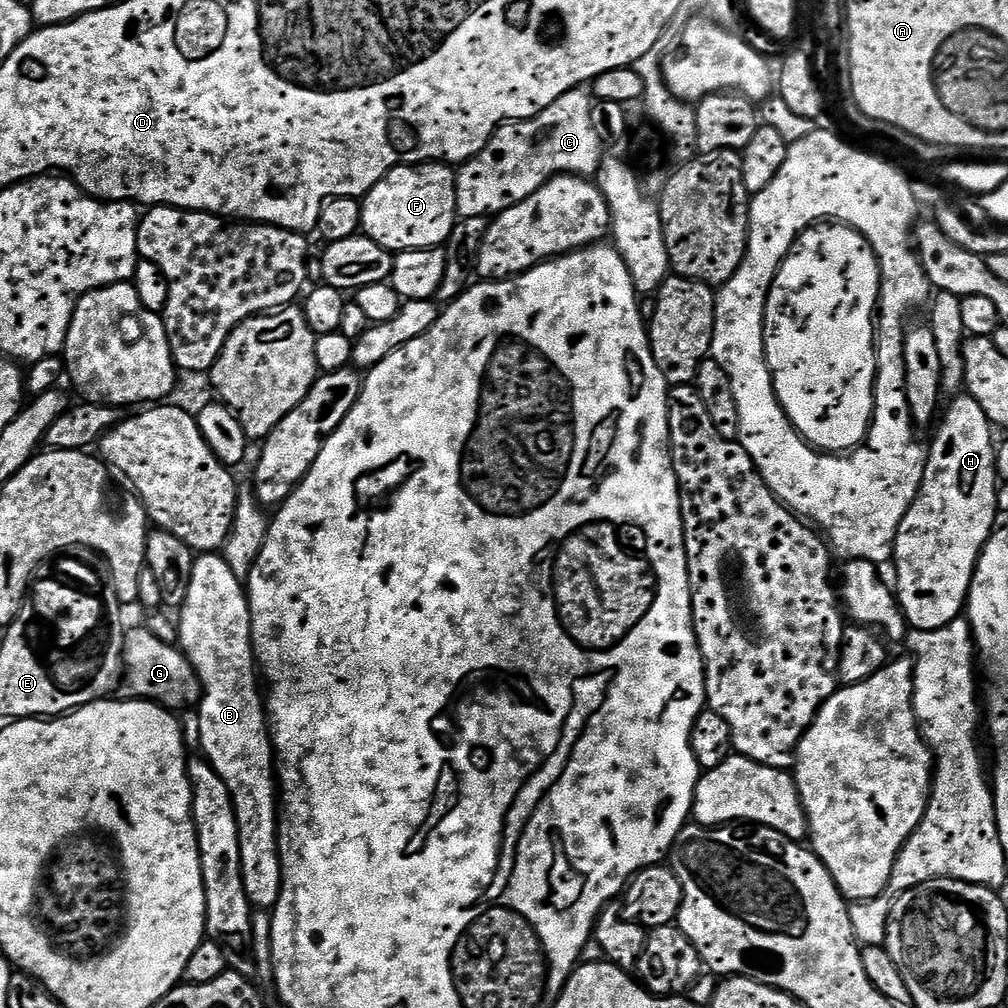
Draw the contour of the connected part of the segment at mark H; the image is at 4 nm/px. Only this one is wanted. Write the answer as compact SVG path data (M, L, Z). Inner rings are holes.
M967 394L954 397L949 404L947 401L939 417L939 424L940 429L932 440L932 448L930 444L927 449L928 460L924 464L924 477L920 483L920 489L914 502L906 510L906 518L902 518L898 526L894 549L896 599L900 601L904 619L916 630L941 628L961 619L968 602L972 576L980 560L980 552L998 524L996 521L996 516L998 517L996 506L997 445L994 440L992 444L994 426L986 418L982 406L978 406L978 402L974 402L974 398Z

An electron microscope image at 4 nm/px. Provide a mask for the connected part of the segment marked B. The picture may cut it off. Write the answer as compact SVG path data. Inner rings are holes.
M200 554L193 559L192 573L190 574L190 590L186 590L186 602L178 610L178 627L180 630L180 638L178 647L184 653L185 658L190 662L190 666L194 666L196 676L200 680L200 691L202 693L198 705L200 713L200 729L202 730L202 738L200 739L199 751L205 760L211 764L212 768L222 778L222 782L226 782L226 786L232 795L232 801L236 807L236 817L238 818L238 838L240 839L240 849L242 850L242 882L246 886L246 894L248 901L257 909L265 908L271 910L276 907L280 891L282 890L282 866L280 865L280 847L278 846L278 777L274 771L274 749L272 746L272 738L270 735L269 725L266 723L266 704L262 699L262 692L256 689L256 672L258 676L258 664L254 659L252 650L252 619L250 618L250 610L248 609L248 593L245 585L234 574L234 570L230 570L230 566L220 554Z

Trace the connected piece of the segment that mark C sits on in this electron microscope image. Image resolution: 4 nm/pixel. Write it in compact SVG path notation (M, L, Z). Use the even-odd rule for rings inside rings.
M583 87L562 94L534 118L501 124L488 145L456 172L456 210L461 217L495 217L510 206L530 198L553 176L595 177L602 145L590 123L594 100Z

